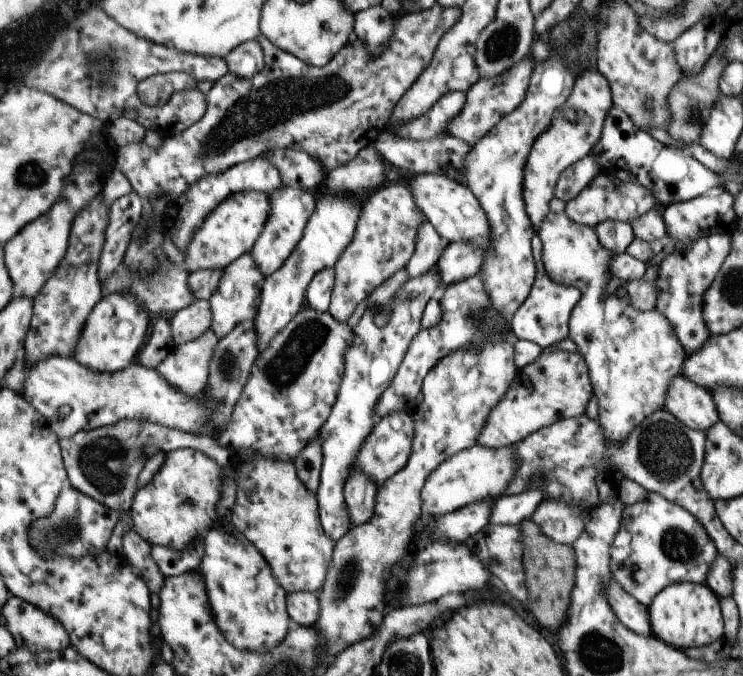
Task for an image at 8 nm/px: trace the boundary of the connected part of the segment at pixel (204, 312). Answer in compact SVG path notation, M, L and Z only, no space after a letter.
M193 301L187 308L182 308L168 316L168 320L175 346L197 340L203 332L211 328L209 302Z

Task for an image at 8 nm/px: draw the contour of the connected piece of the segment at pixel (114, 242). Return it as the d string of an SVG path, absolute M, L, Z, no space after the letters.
M135 192L122 195L115 199L107 210L107 226L103 232L103 246L97 258L97 280L99 284L121 267L121 260L131 230L139 222L139 214L143 208L143 199Z

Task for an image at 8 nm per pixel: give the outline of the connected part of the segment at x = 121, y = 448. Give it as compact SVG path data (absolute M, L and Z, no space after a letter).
M120 420L113 425L75 432L69 438L58 439L58 445L67 484L118 514L125 514L130 509L137 488L137 476L146 461L143 456L145 446L155 446L163 452L192 448L205 454L223 470L229 468L228 460L231 454L227 448L221 448L217 444L215 436L196 435L150 422L138 423L134 420Z

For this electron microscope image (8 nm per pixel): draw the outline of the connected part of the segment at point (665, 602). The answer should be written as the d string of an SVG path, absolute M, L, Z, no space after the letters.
M683 582L662 588L646 606L651 634L674 649L690 649L707 646L720 640L723 634L723 619L716 594L706 585Z

